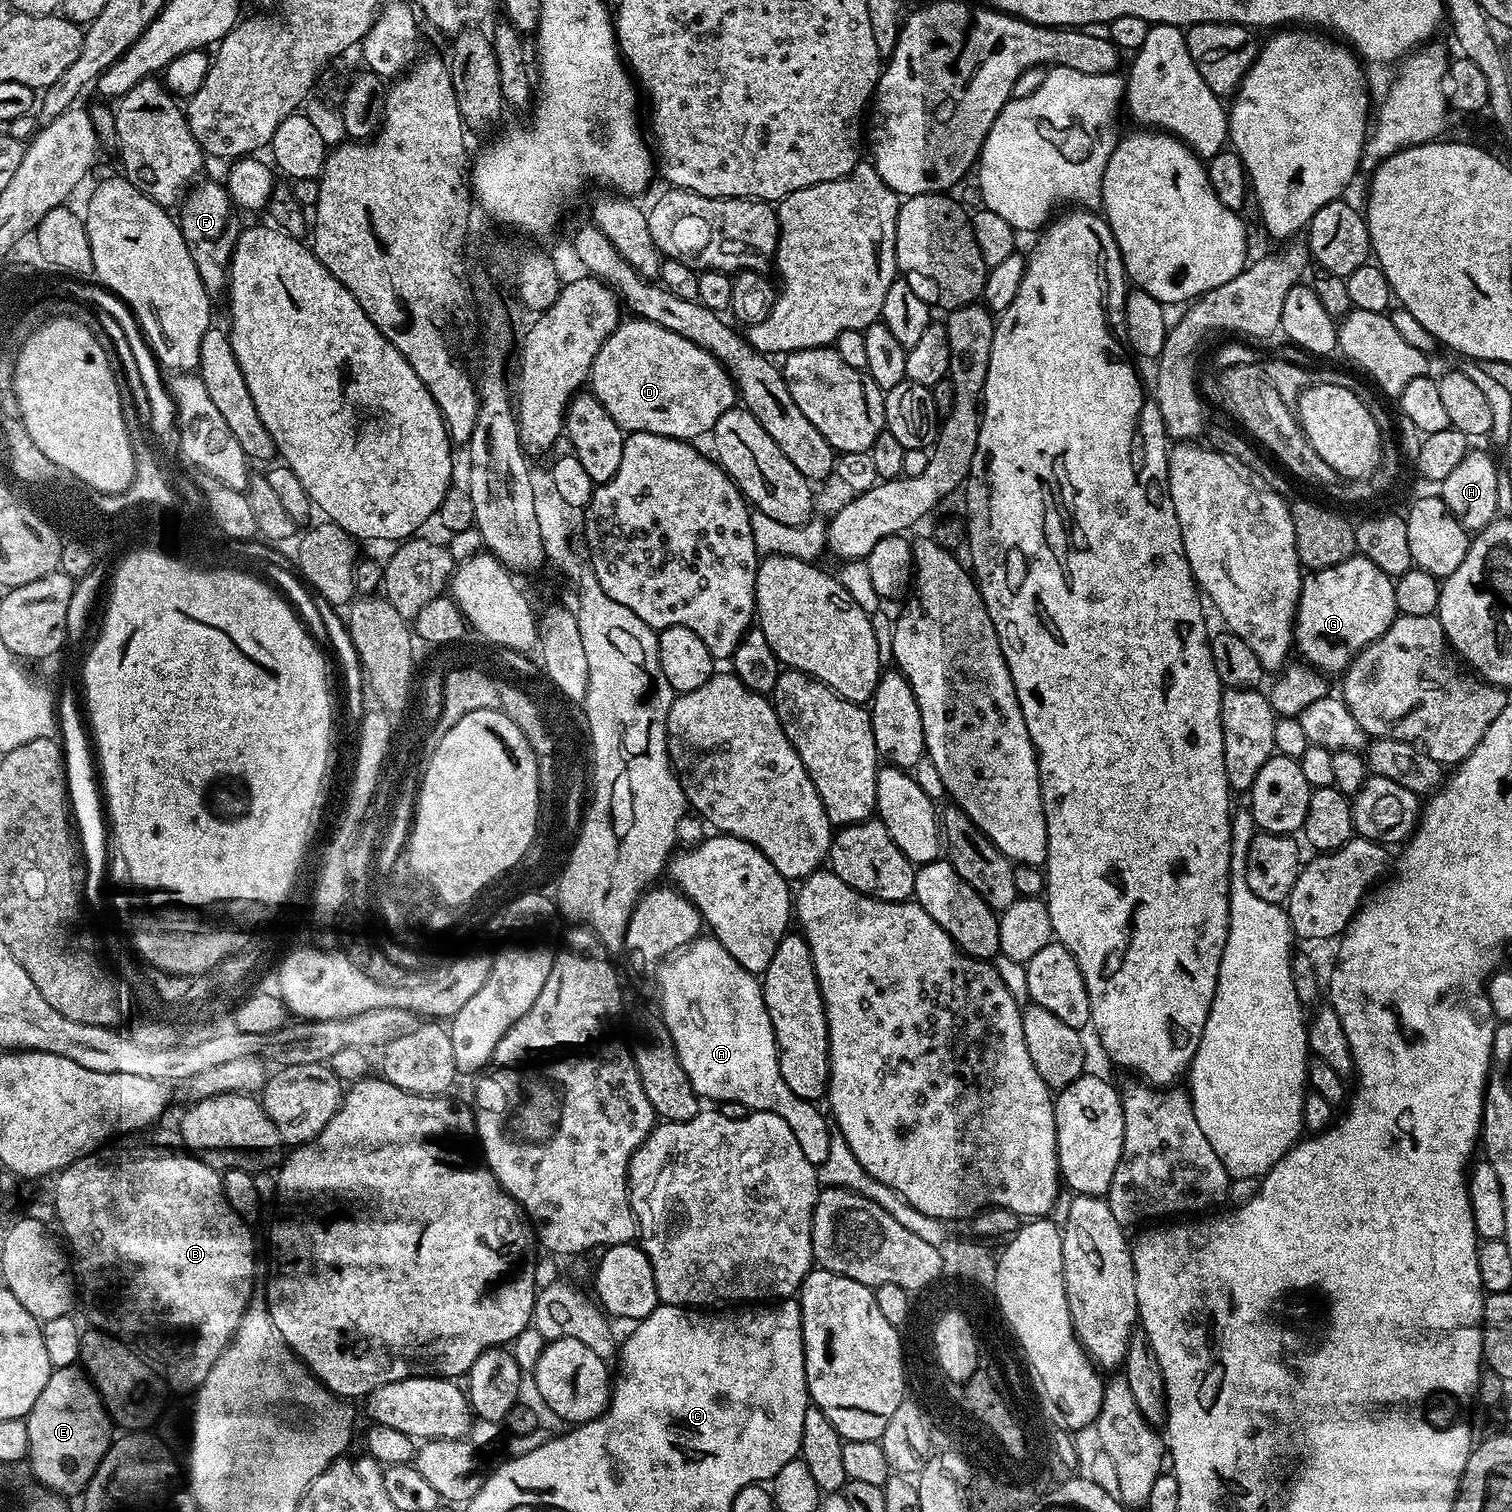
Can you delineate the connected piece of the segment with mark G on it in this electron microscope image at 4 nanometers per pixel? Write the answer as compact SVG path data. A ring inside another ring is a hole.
M1359 554L1351 556L1338 566L1322 568L1305 575L1304 585L1300 587L1300 603L1296 605L1295 651L1300 651L1304 655L1301 657L1307 663L1325 674L1343 673L1352 665L1352 660L1368 644L1373 644L1396 619L1398 613L1394 598L1395 589L1393 577L1378 570L1378 566L1370 562L1370 558Z

